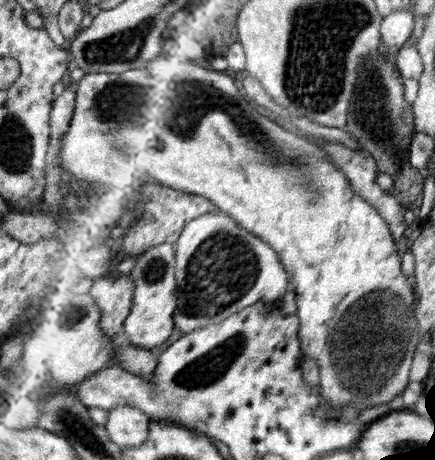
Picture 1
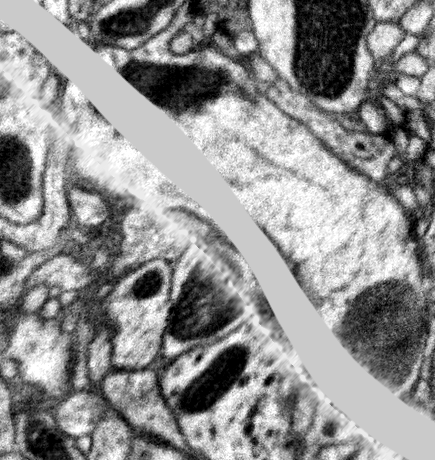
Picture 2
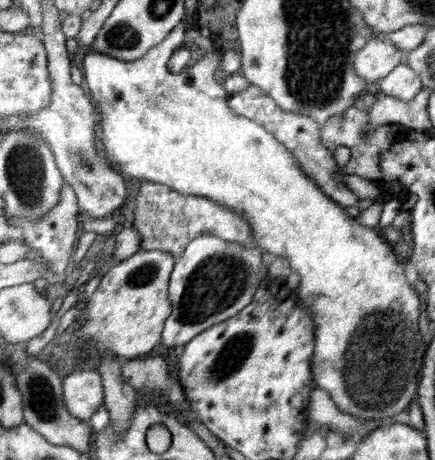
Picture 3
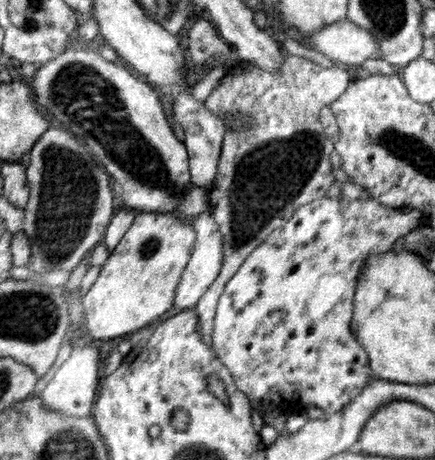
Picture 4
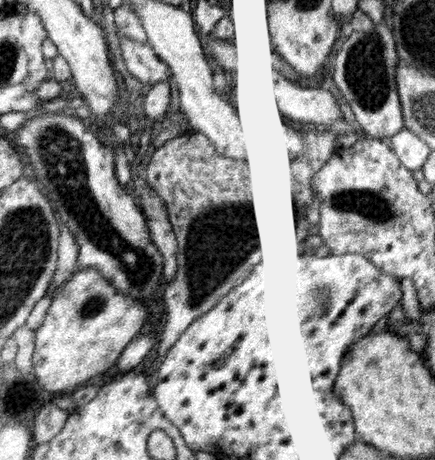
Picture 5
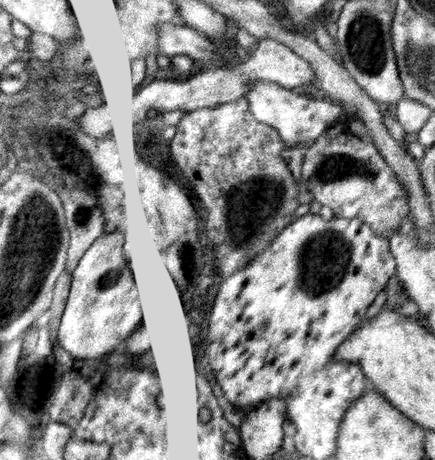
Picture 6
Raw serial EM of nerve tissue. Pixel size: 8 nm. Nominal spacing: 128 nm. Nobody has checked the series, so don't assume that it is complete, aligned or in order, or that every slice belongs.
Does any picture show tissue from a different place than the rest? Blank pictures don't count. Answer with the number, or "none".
none

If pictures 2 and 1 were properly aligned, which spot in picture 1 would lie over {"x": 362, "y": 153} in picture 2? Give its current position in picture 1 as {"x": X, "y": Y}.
{"x": 349, "y": 171}

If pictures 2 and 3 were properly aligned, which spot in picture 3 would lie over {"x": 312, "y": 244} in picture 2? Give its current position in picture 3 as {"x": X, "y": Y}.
{"x": 303, "y": 262}

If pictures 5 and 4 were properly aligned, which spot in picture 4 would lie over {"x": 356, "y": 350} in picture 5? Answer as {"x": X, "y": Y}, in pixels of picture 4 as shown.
{"x": 374, "y": 288}

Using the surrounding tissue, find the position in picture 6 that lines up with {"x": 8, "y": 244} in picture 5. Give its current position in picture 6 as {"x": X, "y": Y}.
{"x": 17, "y": 225}

